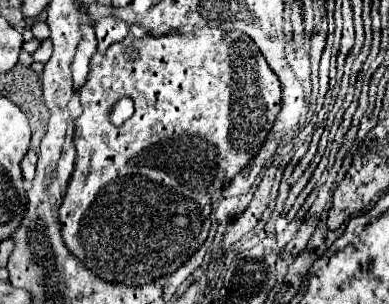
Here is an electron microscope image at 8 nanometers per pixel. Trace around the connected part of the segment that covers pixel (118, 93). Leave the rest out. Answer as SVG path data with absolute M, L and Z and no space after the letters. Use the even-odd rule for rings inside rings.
M198 28L188 34L172 32L166 36L142 36L134 38L128 34L122 42L112 44L104 54L96 52L90 62L88 80L80 90L80 104L82 114L74 120L74 146L76 146L76 166L68 182L68 190L64 194L64 202L60 206L60 222L62 222L62 238L66 246L90 266L90 270L96 270L98 276L106 278L108 282L126 282L130 286L152 282L154 278L160 278L162 274L174 272L178 266L182 266L206 240L210 230L210 212L212 212L212 190L220 188L224 180L232 180L238 172L242 172L248 162L258 154L262 148L262 142L266 134L270 132L274 118L278 114L280 106L280 82L276 74L266 66L266 60L262 58L258 46L242 32L224 32L224 30L212 30L212 28ZM126 48L134 48L138 56L134 60L128 60L124 56ZM128 96L134 102L134 114L122 124L114 126L110 122L110 110L112 106L122 98Z

